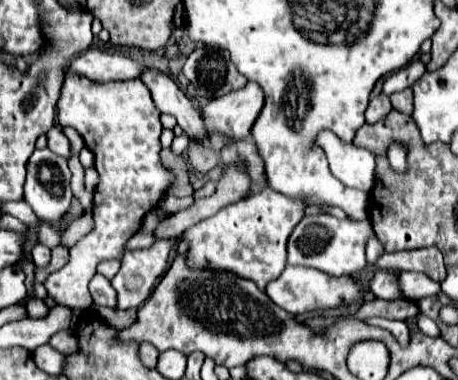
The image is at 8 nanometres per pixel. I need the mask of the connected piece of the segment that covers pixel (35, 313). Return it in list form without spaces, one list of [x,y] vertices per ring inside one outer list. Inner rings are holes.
[[[31,298],[25,308],[27,308],[27,316],[29,318],[45,318],[49,314],[49,310],[45,308],[45,304],[41,300],[37,300],[37,298]]]

